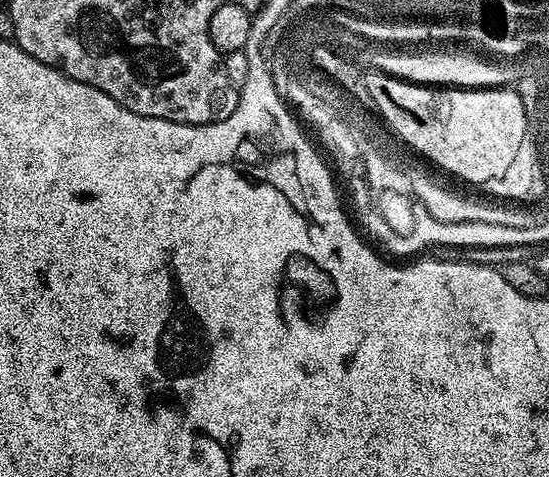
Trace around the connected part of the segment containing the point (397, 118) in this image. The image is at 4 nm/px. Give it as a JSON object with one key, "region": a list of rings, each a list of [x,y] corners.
{"region":[[[377,72],[366,79],[367,88],[378,100],[376,110],[380,120],[412,153],[432,160],[436,169],[444,168],[471,184],[491,184],[495,172],[503,172],[519,148],[519,136],[523,136],[526,126],[526,106],[524,97],[519,97],[514,87],[497,88],[456,88],[454,86],[424,86],[401,80],[388,72]]]}

